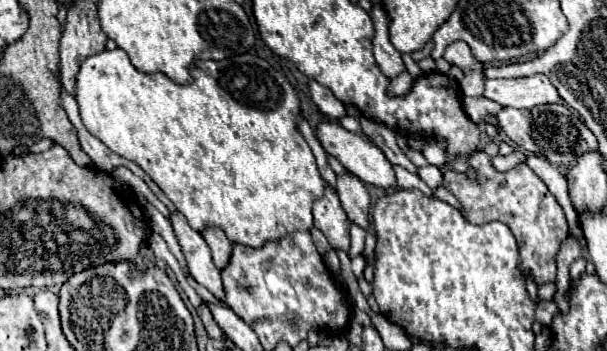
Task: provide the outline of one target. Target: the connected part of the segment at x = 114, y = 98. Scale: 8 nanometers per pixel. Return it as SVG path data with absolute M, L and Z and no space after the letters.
M114 49L114 51L102 51L96 53L92 57L88 57L76 77L76 101L80 107L80 115L82 121L86 125L86 129L98 137L108 149L112 149L114 153L138 163L152 179L154 183L164 191L164 195L176 205L176 209L188 219L190 227L196 231L206 231L208 227L220 227L226 237L232 243L240 243L246 247L262 247L268 241L278 241L288 233L294 231L310 231L314 227L314 219L312 219L312 203L324 194L325 182L316 167L316 159L308 147L308 143L304 141L304 137L298 131L298 123L302 121L302 113L300 113L300 99L296 89L290 85L290 81L276 71L268 61L260 59L258 55L236 55L232 59L224 59L224 61L196 61L194 69L192 69L192 77L194 83L190 85L178 85L172 83L164 73L142 73L138 71L124 49Z

